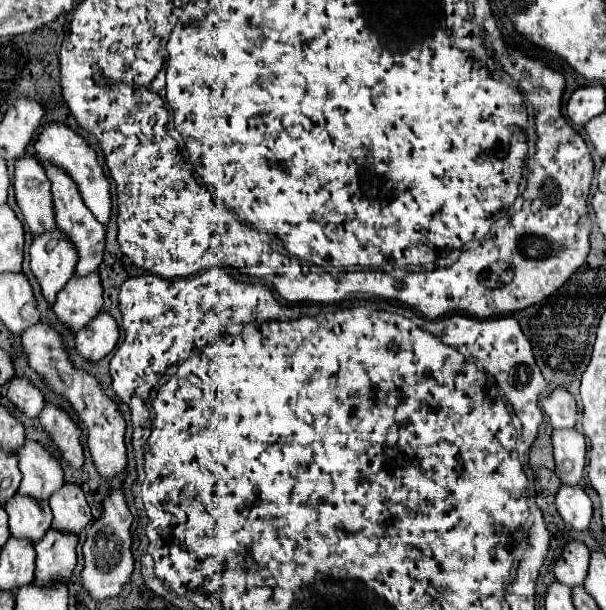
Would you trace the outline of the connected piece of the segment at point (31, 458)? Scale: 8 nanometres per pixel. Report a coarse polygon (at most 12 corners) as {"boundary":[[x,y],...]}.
{"boundary":[[24,440],[20,494],[48,502],[64,482],[56,456]]}

